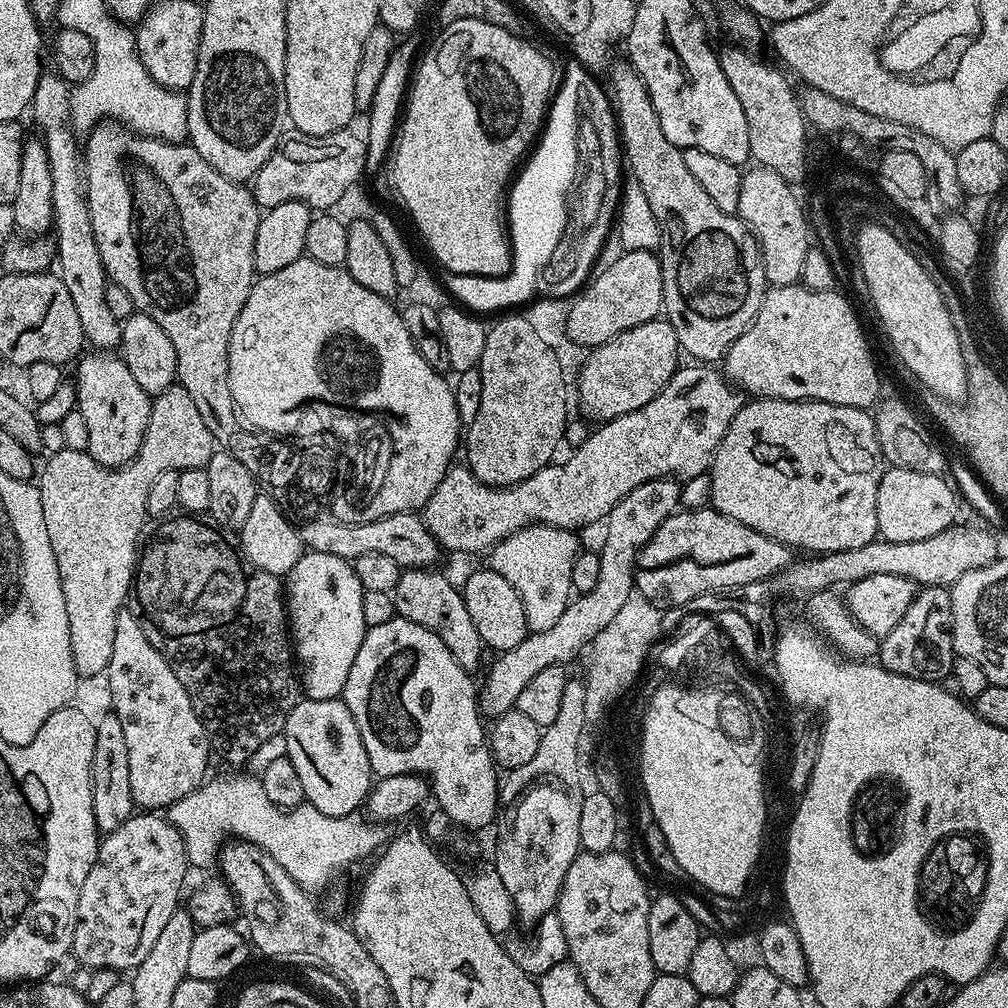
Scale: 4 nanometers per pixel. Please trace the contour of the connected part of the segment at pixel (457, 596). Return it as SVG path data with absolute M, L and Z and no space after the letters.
M435 567L406 568L401 571L398 582L391 592L397 617L418 622L418 626L426 626L430 634L438 634L438 638L442 638L443 644L446 645L446 650L454 654L458 666L462 666L470 674L475 673L480 659L486 655L484 643L474 627L474 621L466 611L466 602L461 589L457 585L455 588L442 573L436 571Z

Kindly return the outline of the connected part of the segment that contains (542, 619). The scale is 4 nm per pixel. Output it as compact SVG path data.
M527 524L517 532L511 532L502 542L498 542L490 550L490 566L514 590L518 590L518 598L522 598L522 606L526 610L526 622L529 632L550 630L558 618L562 618L562 610L570 603L573 595L572 571L574 558L582 550L582 544L571 528L555 528L549 524Z

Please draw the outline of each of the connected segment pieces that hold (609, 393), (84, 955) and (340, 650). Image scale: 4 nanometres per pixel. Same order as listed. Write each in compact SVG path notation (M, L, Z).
M657 318L610 338L610 342L598 345L585 356L574 392L580 395L583 415L589 421L603 422L630 414L654 399L676 373L682 349L671 322Z
M134 814L118 830L107 833L101 839L100 849L86 882L78 894L76 925L72 939L71 955L88 970L112 968L121 974L131 973L150 954L158 933L166 926L166 921L178 910L180 891L184 879L190 873L186 846L182 834L171 822L160 814Z
M305 551L294 562L286 577L286 611L290 636L294 641L294 660L298 665L298 683L309 700L335 700L343 697L350 666L358 655L358 646L366 625L362 618L365 590L358 582L355 567L334 554Z

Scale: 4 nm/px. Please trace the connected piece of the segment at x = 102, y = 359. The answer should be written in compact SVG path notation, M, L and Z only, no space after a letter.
M92 350L89 353L89 356L84 354L79 357L74 377L76 407L86 421L90 434L87 451L107 468L118 468L132 461L142 446L142 438L150 422L153 397L138 386L119 355L108 350Z

